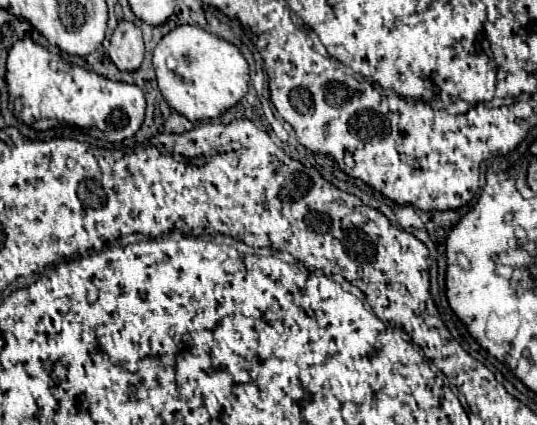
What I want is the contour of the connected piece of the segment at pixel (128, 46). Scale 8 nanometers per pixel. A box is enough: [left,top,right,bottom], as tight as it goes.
[109,21,143,71]

